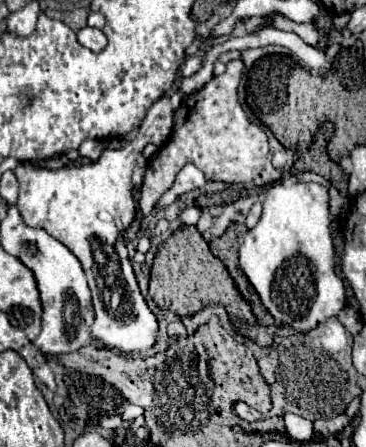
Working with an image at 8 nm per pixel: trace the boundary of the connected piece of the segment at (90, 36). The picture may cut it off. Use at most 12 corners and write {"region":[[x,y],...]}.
{"region":[[83,27],[77,31],[77,41],[91,49],[101,51],[107,37],[101,29]]}

